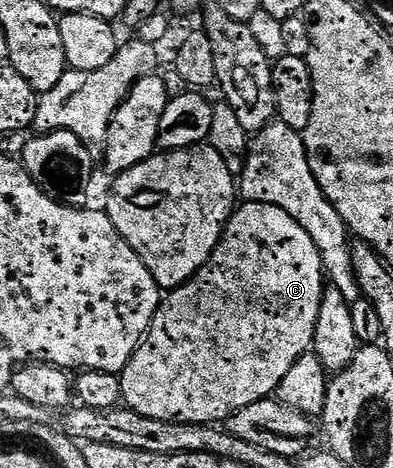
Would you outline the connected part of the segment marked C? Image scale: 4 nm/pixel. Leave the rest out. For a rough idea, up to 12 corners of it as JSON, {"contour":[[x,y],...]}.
{"contour":[[274,204],[232,211],[118,377],[220,424],[312,349],[326,275]]}

